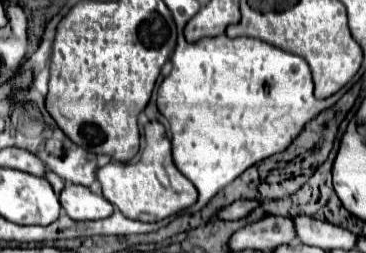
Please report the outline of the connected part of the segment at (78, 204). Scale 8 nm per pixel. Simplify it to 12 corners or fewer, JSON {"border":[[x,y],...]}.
{"border":[[72,183],[60,193],[74,221],[98,221],[114,213],[102,195]]}

